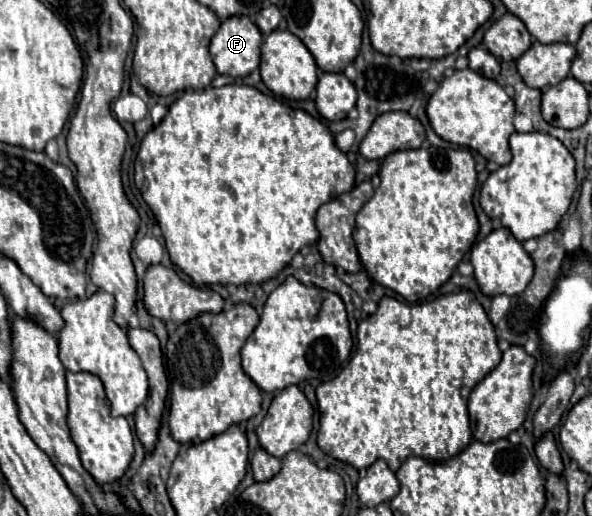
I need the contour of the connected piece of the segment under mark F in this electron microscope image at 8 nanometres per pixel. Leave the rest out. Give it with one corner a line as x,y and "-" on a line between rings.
229,17
213,35
209,53
219,75
247,77
259,67
261,31
249,17

